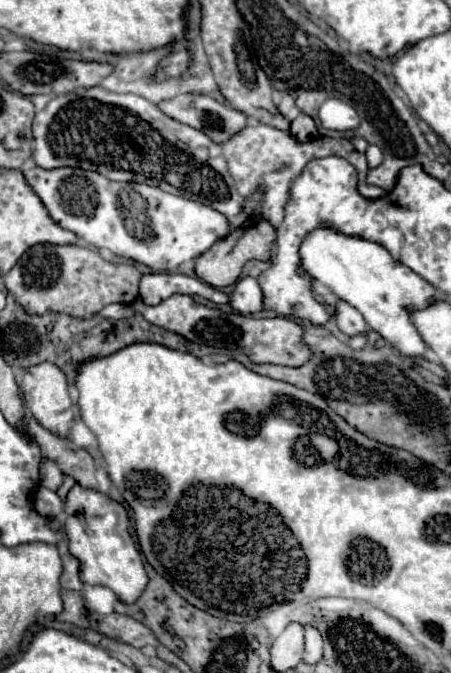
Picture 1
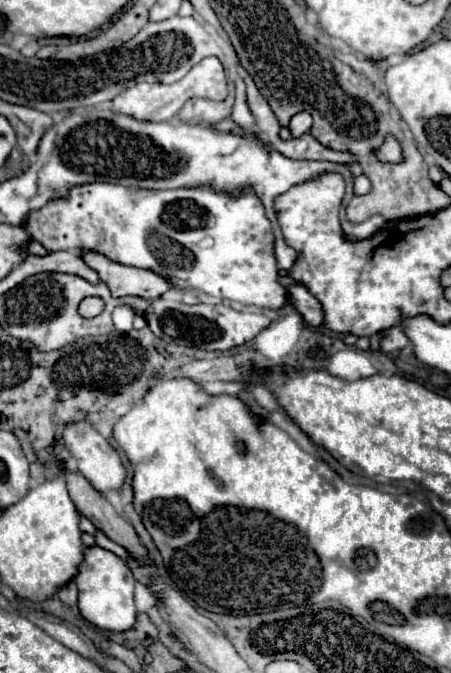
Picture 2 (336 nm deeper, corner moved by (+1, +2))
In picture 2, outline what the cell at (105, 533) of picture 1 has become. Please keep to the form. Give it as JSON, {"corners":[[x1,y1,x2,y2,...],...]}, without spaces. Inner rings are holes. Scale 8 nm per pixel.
{"corners":[[94,546,86,548,86,560,80,564,80,570,74,578,78,586,78,608,80,614,100,630,108,632,126,632,136,622,134,608,134,576,130,568,112,552]]}

